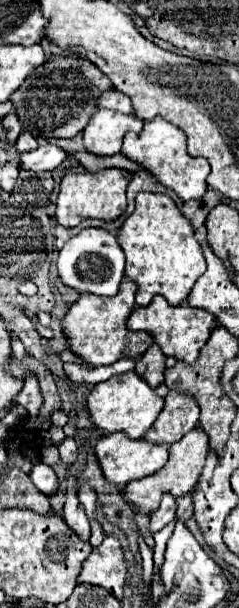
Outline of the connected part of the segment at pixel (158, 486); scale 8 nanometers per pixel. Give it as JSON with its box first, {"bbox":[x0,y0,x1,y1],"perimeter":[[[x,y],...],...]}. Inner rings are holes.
{"bbox":[123,426,209,512],"perimeter":[[[201,426],[193,428],[179,442],[173,442],[169,446],[169,460],[167,460],[167,464],[157,474],[141,478],[137,482],[129,482],[123,488],[125,500],[131,502],[133,506],[137,506],[143,512],[155,512],[159,502],[161,502],[163,492],[171,492],[175,498],[183,496],[183,494],[189,494],[195,488],[195,484],[197,484],[197,480],[199,480],[199,476],[203,472],[207,450],[209,450],[209,438],[207,438],[205,430],[201,430]]]}

